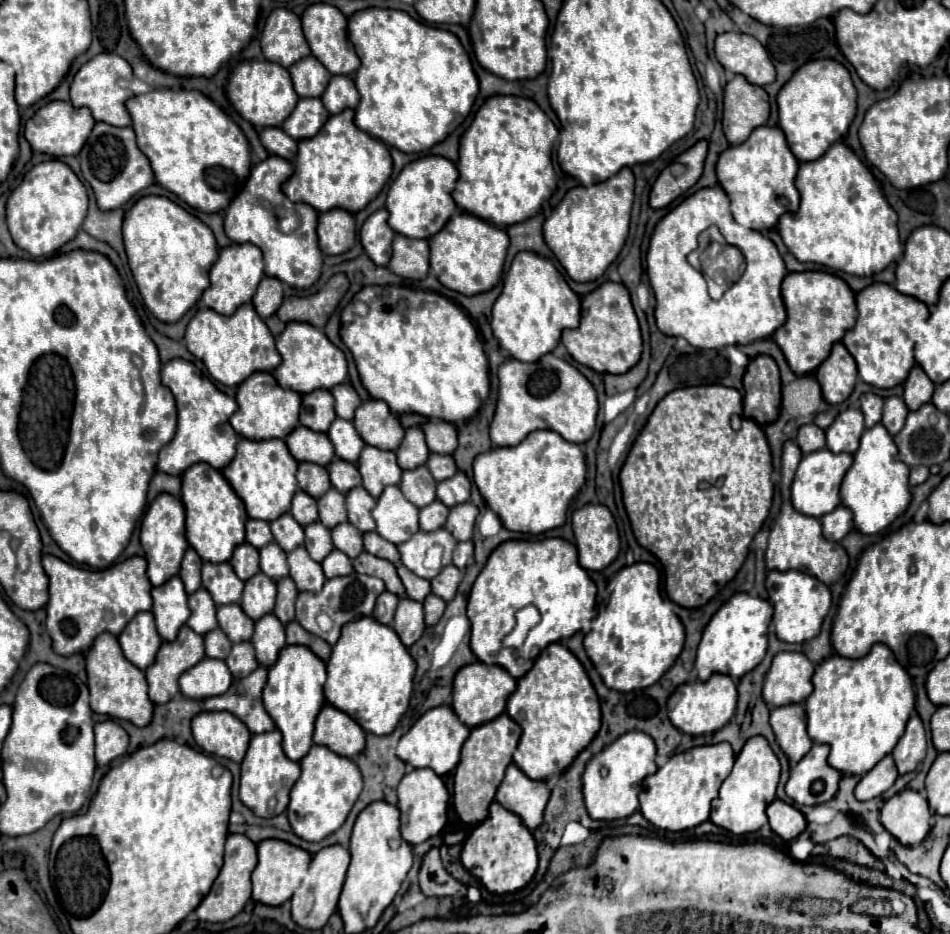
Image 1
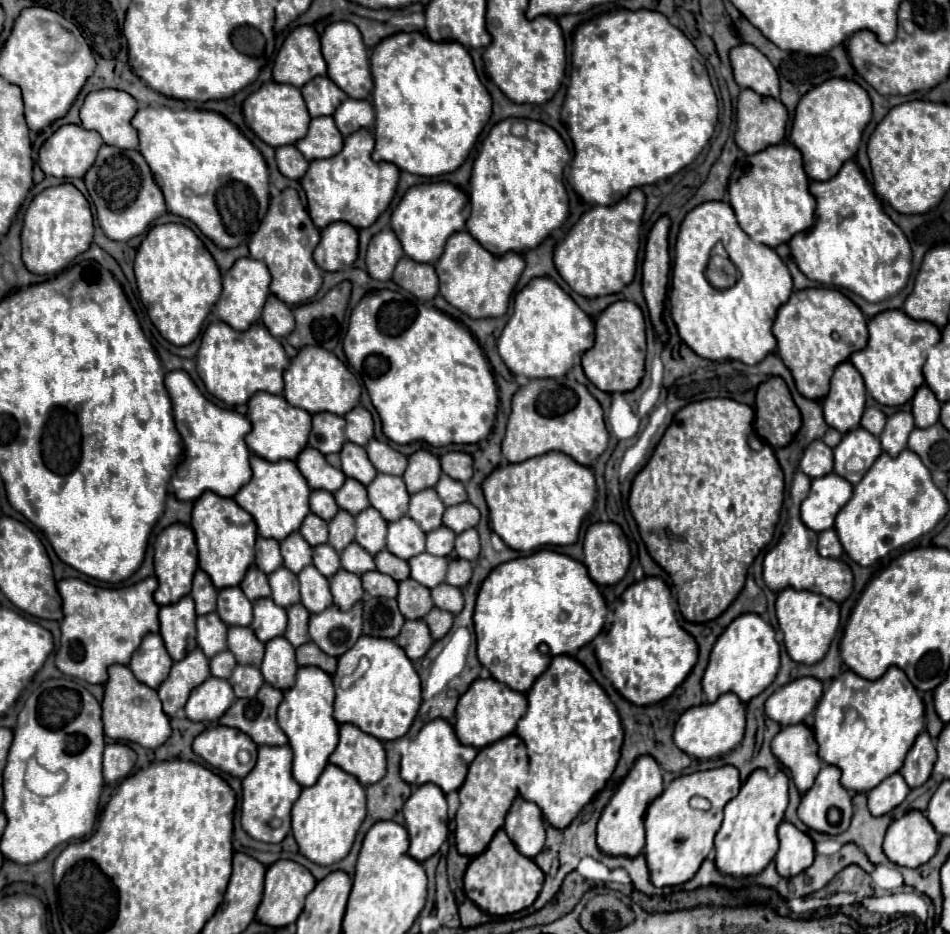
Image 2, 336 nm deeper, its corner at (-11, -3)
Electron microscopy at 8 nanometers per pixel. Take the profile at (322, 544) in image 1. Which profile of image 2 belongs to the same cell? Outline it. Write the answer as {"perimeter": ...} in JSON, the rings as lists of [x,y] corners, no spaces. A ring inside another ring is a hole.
{"perimeter":[[[323,543],[323,545],[319,545],[319,547],[313,549],[313,565],[321,571],[321,575],[333,577],[341,569],[339,553],[331,545]]]}

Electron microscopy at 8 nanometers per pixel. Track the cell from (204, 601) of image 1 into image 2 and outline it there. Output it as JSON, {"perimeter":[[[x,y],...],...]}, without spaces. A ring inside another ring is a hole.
{"perimeter":[[[211,613],[197,617],[197,645],[209,659],[227,649],[227,625],[219,615]]]}

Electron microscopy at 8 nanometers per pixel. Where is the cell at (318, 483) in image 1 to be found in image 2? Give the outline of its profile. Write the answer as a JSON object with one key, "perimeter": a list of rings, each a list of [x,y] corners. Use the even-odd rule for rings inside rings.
{"perimeter":[[[317,489],[311,493],[311,513],[319,515],[325,521],[331,521],[337,515],[337,511],[339,511],[339,507],[329,491]]]}

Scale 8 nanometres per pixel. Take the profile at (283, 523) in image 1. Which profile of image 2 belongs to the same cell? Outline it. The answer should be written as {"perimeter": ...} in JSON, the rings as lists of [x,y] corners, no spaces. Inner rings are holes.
{"perimeter":[[[291,533],[285,541],[281,541],[281,551],[285,559],[285,567],[291,573],[299,573],[303,567],[311,565],[313,549],[311,545],[301,537],[301,533]]]}

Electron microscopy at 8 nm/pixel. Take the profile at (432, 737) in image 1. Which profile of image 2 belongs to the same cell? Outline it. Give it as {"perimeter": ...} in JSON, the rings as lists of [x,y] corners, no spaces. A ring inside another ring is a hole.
{"perimeter":[[[435,719],[423,725],[419,735],[411,741],[407,753],[401,757],[401,779],[409,785],[425,785],[433,783],[443,793],[455,791],[463,785],[463,779],[467,777],[467,767],[475,759],[477,749],[465,747],[455,737],[453,727],[445,719]]]}

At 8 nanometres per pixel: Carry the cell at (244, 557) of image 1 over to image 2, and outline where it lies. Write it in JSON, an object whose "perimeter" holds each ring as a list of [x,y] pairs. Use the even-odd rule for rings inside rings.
{"perimeter":[[[251,567],[247,571],[247,575],[243,577],[239,587],[243,589],[247,599],[251,599],[251,601],[271,595],[271,589],[269,589],[269,583],[267,583],[267,575],[263,571],[259,571],[257,567]]]}

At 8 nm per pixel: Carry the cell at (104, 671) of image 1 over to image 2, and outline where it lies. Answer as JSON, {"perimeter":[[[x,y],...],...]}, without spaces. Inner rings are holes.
{"perimeter":[[[125,665],[109,667],[109,681],[105,683],[105,697],[103,697],[103,727],[107,737],[115,741],[139,743],[141,747],[147,749],[161,747],[171,735],[169,717],[161,709],[157,691],[137,681],[131,669]]]}

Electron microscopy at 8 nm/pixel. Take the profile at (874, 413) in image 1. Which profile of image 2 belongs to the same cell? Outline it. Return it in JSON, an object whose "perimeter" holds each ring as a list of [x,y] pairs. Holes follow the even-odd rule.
{"perimeter":[[[875,407],[865,409],[865,413],[861,417],[861,427],[867,429],[867,431],[871,431],[871,435],[879,437],[881,431],[883,431],[883,427],[885,427],[885,415],[879,409],[875,409]]]}

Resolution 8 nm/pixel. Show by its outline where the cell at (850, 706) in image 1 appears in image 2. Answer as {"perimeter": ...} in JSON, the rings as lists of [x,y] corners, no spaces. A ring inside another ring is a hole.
{"perimeter":[[[889,667],[881,679],[871,683],[853,671],[831,679],[815,709],[813,725],[819,757],[841,769],[841,785],[853,793],[867,793],[897,773],[911,743],[915,743],[915,737],[923,729],[923,701],[907,675],[897,667]]]}

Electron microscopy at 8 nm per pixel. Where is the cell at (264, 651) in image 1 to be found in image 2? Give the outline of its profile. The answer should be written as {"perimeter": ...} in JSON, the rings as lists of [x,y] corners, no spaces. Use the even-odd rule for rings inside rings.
{"perimeter":[[[275,637],[265,645],[265,657],[261,663],[265,683],[285,691],[295,683],[297,669],[299,665],[295,663],[295,649],[285,637]]]}

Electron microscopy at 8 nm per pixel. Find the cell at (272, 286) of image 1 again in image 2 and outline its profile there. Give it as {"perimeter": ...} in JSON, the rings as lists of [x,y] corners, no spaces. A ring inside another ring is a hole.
{"perimeter":[[[269,295],[263,307],[263,323],[273,337],[287,337],[295,329],[291,307],[279,301],[275,295]]]}

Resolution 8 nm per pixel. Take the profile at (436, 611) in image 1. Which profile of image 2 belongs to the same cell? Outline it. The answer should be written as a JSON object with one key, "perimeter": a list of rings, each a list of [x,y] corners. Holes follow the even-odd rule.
{"perimeter":[[[433,607],[433,609],[423,617],[423,621],[429,625],[431,635],[433,635],[433,639],[437,641],[437,639],[445,637],[447,631],[451,629],[451,625],[453,625],[453,615],[451,615],[449,611],[443,611],[443,609]]]}

